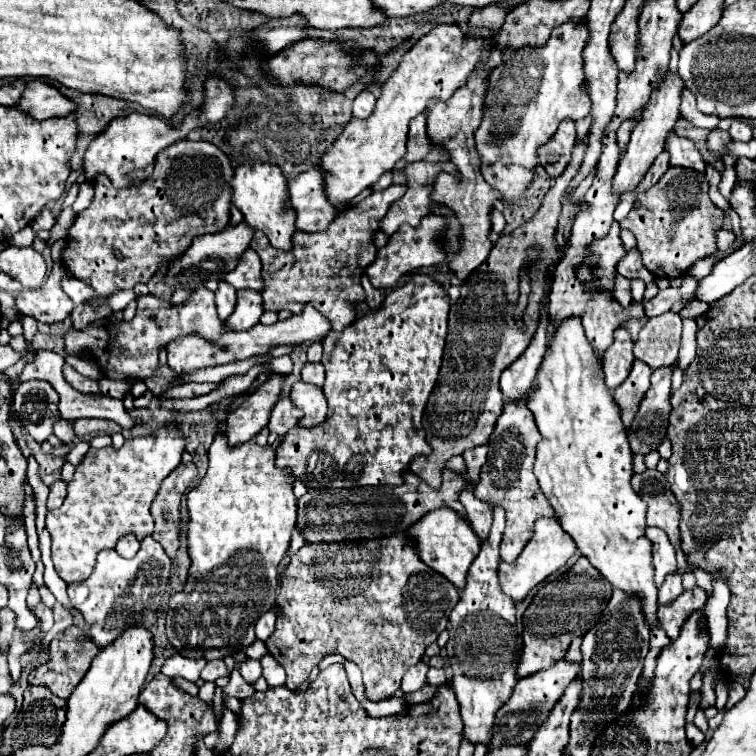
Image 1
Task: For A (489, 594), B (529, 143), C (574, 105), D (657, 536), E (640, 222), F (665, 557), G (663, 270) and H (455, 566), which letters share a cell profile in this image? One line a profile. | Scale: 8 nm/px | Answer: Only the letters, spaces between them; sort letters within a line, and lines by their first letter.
A
B C
D F
E G
H

